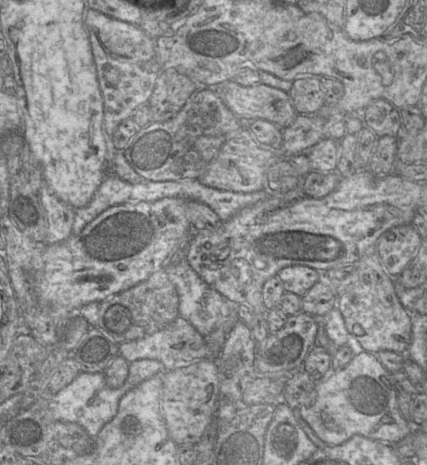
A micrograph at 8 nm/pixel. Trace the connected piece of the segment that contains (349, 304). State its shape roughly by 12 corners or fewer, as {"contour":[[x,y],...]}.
{"contour":[[376,245],[337,301],[367,352],[406,354],[411,314]]}

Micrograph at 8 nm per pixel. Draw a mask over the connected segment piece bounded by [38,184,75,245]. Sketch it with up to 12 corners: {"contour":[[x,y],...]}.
{"contour":[[43,184],[38,192],[48,220],[44,245],[72,235],[75,209]]}

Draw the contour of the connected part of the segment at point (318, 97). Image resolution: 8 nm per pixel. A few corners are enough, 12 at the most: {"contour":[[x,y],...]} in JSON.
{"contour":[[320,76],[293,80],[289,96],[298,114],[325,104]]}

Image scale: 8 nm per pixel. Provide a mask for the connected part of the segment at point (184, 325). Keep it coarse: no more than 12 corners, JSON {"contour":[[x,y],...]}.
{"contour":[[180,315],[162,330],[119,344],[128,362],[166,371],[207,358],[204,337]]}

